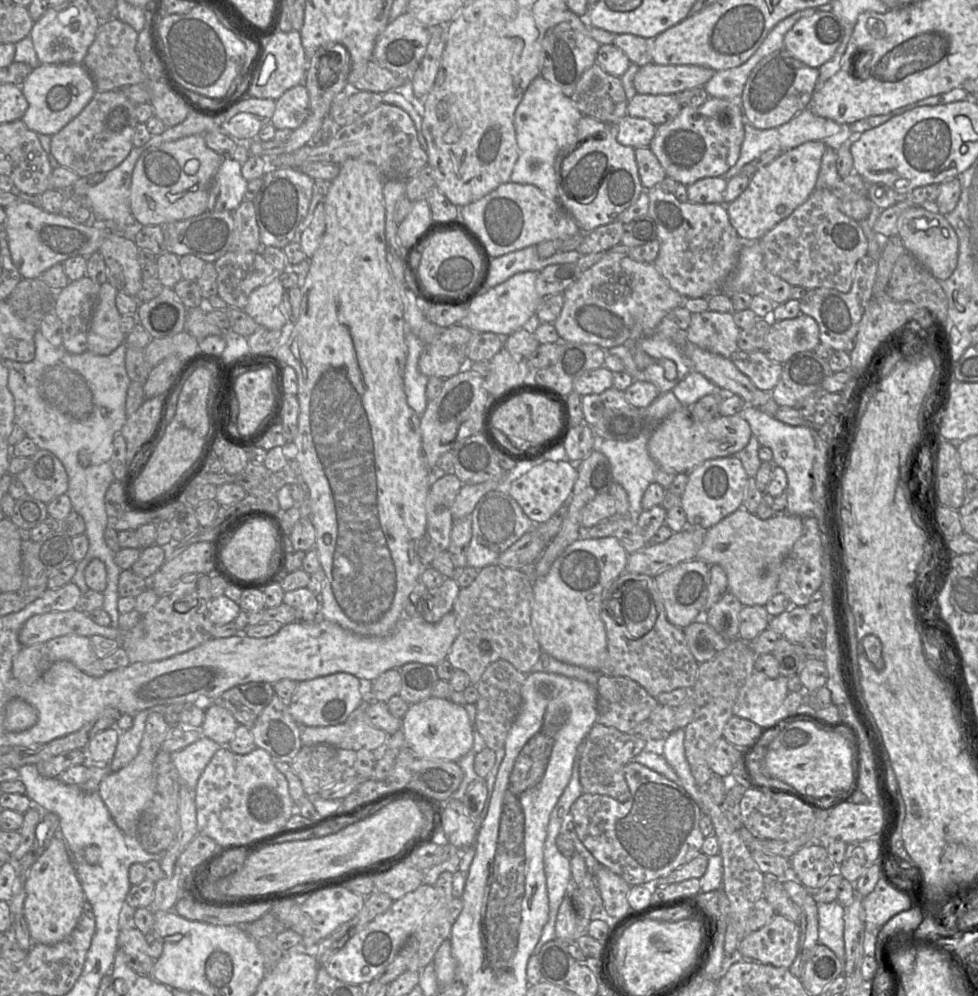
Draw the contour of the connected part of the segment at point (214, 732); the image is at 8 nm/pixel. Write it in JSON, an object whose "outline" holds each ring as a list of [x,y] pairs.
{"outline":[[[212,703],[205,710],[200,730],[202,736],[208,737],[222,746],[227,746],[233,739],[238,726],[239,723],[229,710]]]}

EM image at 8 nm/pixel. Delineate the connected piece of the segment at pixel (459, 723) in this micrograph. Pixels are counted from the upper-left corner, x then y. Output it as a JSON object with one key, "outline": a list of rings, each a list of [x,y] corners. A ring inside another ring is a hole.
{"outline":[[[431,696],[421,702],[411,704],[402,718],[402,730],[407,746],[417,756],[427,759],[456,762],[472,748],[473,729],[465,708],[448,698]]]}

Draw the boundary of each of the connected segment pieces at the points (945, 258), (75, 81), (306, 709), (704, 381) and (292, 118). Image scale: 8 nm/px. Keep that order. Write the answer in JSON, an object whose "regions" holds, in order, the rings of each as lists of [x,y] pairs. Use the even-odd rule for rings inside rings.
{"regions":[[[[911,206],[899,217],[897,235],[912,254],[937,279],[948,279],[957,266],[959,240],[945,216],[933,206]]],[[[39,64],[21,85],[28,109],[21,118],[35,133],[53,136],[73,120],[90,102],[96,88],[82,64]]],[[[346,672],[300,681],[288,703],[289,712],[300,726],[330,726],[345,723],[364,700],[360,684],[359,678]]],[[[691,371],[670,393],[672,393],[684,407],[690,407],[702,397],[710,394],[719,394],[723,398],[735,395],[721,389],[697,371]]],[[[296,85],[275,101],[271,123],[276,129],[298,128],[310,114],[310,100],[305,85]]]]}

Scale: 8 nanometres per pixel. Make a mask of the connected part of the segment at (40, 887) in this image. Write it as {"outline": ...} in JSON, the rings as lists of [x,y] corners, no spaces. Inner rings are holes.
{"outline":[[[55,836],[50,846],[32,865],[25,881],[25,892],[23,914],[27,921],[33,944],[53,945],[65,939],[77,925],[86,906],[86,898],[71,861],[67,844],[61,836]]]}

